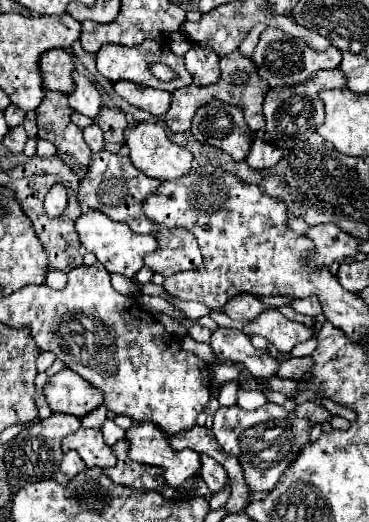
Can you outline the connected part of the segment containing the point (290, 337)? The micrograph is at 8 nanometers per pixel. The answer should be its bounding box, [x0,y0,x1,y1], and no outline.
[246,309,314,353]

